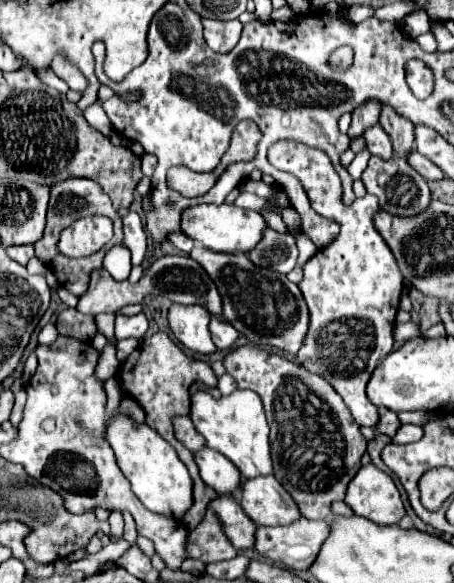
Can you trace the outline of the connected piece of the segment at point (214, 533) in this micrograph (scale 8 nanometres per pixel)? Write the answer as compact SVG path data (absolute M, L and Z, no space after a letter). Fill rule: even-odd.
M206 511L200 525L194 531L190 531L186 551L188 559L200 559L204 553L206 565L234 557L234 545L222 533L220 521L212 511Z

